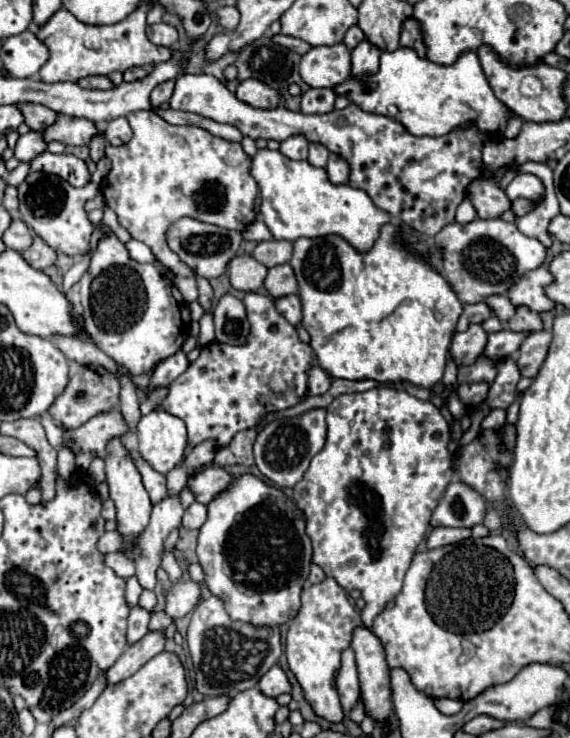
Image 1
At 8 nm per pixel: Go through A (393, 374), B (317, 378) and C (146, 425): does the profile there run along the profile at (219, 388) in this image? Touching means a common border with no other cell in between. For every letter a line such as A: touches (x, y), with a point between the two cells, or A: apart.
A: touches (313, 350)
B: touches (307, 377)
C: touches (180, 419)

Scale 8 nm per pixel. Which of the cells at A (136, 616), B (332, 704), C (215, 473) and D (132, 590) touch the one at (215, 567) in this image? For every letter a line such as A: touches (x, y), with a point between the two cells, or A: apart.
A: apart
B: touches (300, 602)
C: touches (220, 491)
D: apart

